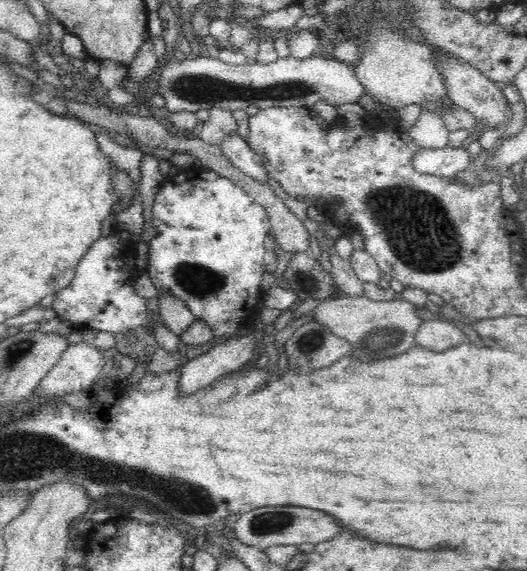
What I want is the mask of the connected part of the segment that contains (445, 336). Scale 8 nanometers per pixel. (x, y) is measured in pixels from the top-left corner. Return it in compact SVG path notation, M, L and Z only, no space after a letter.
M438 315L425 318L424 322L417 330L414 346L419 346L433 352L443 352L451 346L461 345L469 342L465 337L465 332L458 327L447 322L447 319Z

